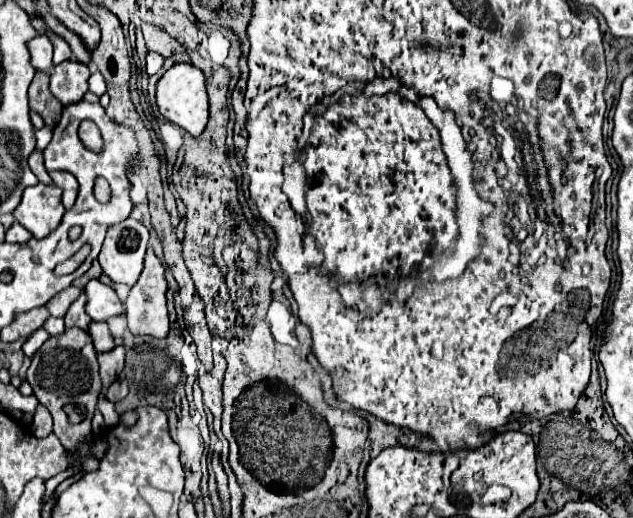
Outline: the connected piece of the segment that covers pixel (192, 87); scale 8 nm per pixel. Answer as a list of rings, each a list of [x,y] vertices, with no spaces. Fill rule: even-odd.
[[[174,63],[158,81],[156,85],[156,103],[160,113],[172,121],[174,125],[182,127],[190,135],[200,135],[208,121],[208,95],[204,85],[204,75],[190,63]]]

